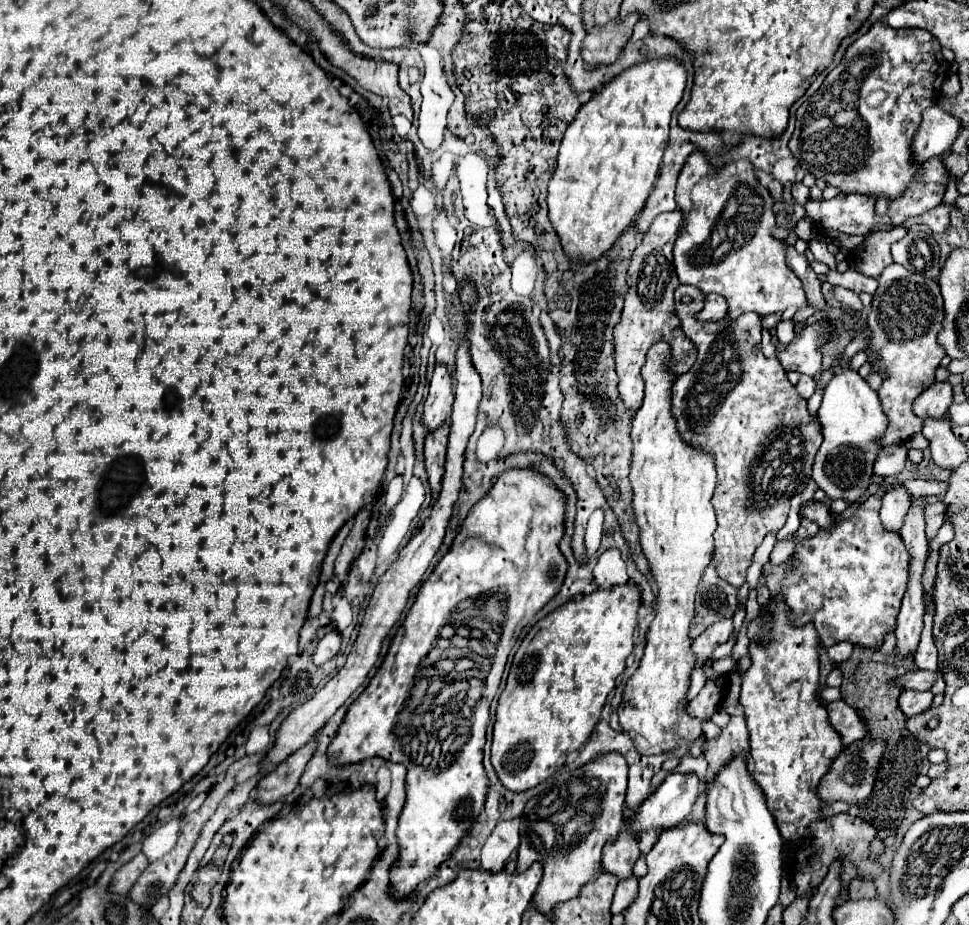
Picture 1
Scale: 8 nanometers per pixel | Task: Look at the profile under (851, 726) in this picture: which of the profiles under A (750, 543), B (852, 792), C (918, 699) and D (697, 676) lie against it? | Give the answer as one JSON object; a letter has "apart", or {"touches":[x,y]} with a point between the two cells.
{"A":"apart","B":{"touches":[855,740]},"C":"apart","D":"apart"}

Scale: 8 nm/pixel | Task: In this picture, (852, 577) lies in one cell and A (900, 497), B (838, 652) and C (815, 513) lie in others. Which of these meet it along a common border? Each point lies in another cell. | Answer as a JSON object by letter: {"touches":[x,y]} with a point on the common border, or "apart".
{"A":{"touches":[880,519]},"B":{"touches":[841,641]},"C":{"touches":[828,529]}}

